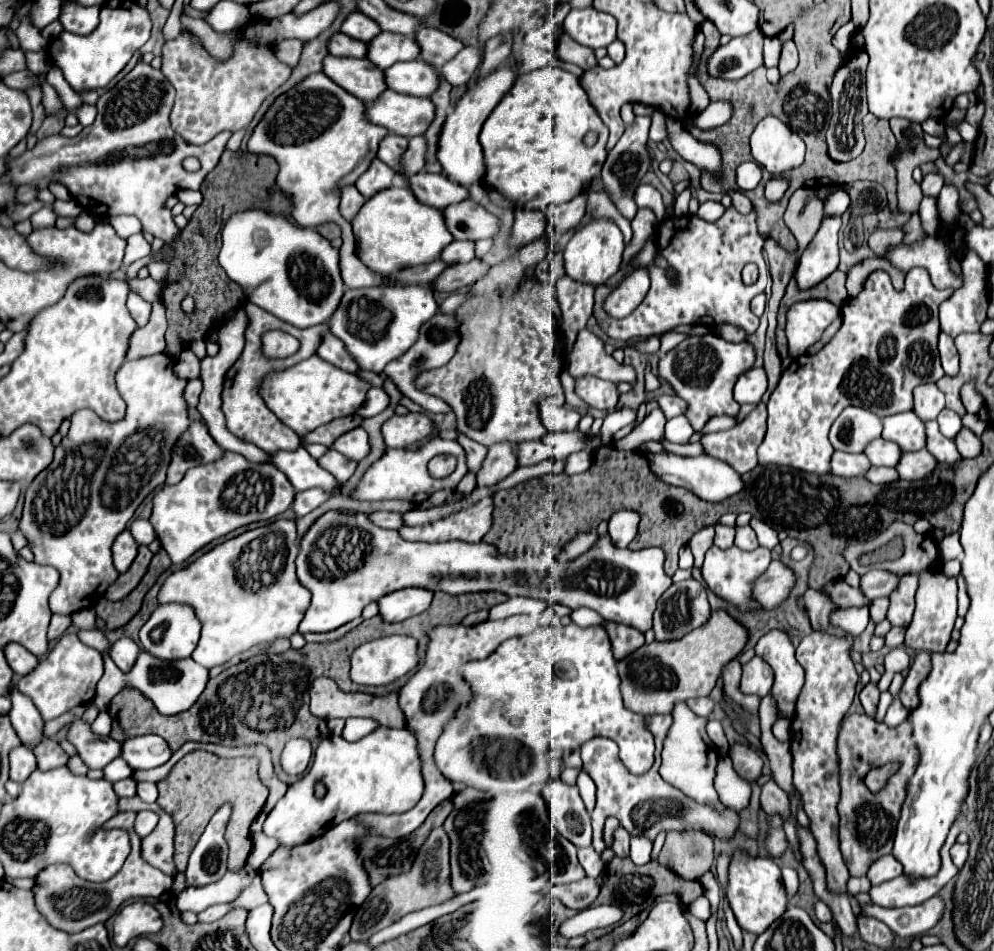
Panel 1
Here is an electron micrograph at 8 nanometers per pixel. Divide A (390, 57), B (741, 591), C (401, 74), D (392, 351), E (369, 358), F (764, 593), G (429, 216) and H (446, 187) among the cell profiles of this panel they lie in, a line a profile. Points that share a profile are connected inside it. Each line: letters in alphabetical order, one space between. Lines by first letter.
A
B
C
D E
F
G
H

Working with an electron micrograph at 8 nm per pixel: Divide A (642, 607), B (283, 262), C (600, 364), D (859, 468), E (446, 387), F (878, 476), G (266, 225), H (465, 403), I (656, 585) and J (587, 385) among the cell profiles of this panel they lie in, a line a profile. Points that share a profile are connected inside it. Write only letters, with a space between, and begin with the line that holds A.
A I
B G
C
D
E H
F
J

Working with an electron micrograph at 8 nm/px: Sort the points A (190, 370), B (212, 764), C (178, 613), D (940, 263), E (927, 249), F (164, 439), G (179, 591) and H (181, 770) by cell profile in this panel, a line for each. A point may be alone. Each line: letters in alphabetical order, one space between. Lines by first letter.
A
B H
C
D E
F
G

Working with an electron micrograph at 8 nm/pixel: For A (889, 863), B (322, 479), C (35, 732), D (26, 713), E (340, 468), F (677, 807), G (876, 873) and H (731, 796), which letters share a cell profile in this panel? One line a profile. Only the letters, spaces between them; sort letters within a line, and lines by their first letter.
A G
B
C D
E
F
H

